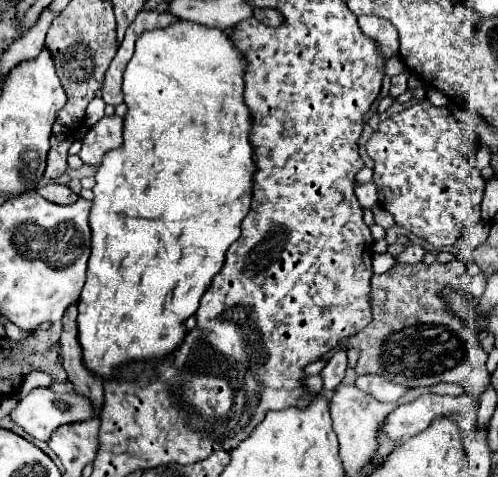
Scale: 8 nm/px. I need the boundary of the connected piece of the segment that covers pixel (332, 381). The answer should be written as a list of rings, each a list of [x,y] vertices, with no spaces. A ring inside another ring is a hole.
[[[334,351],[330,361],[320,371],[320,377],[324,381],[324,389],[334,391],[340,385],[340,381],[344,379],[344,373],[346,373],[346,353],[344,351]]]

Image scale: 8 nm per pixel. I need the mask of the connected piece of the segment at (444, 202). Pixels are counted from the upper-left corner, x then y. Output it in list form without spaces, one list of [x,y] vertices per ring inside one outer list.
[[[428,99],[380,121],[378,131],[374,131],[366,143],[366,151],[374,159],[373,181],[378,187],[380,205],[390,211],[396,219],[396,225],[404,227],[406,231],[430,241],[436,247],[454,245],[460,235],[462,221],[472,211],[466,177],[474,167],[476,145],[478,141],[466,139],[464,127],[460,127],[460,121],[446,107],[434,107],[428,103]]]

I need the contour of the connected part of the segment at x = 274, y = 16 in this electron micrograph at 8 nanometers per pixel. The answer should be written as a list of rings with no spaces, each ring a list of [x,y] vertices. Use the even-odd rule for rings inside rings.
[[[254,9],[254,17],[268,27],[278,27],[284,23],[284,17],[274,9]]]

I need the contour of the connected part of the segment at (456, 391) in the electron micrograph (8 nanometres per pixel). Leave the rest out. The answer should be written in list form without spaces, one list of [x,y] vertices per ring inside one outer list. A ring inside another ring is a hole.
[[[441,383],[428,387],[428,393],[440,394],[440,395],[460,395],[464,393],[464,389],[454,383]]]

